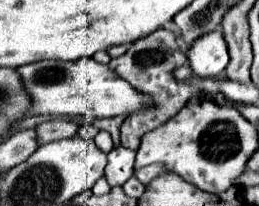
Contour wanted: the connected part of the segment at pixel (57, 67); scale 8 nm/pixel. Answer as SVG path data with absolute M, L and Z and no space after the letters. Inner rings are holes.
M78 59L74 63L40 61L28 67L16 69L22 77L22 85L30 97L28 115L82 115L82 117L112 117L128 115L130 111L150 107L150 97L142 95L120 79L108 65L94 59Z

